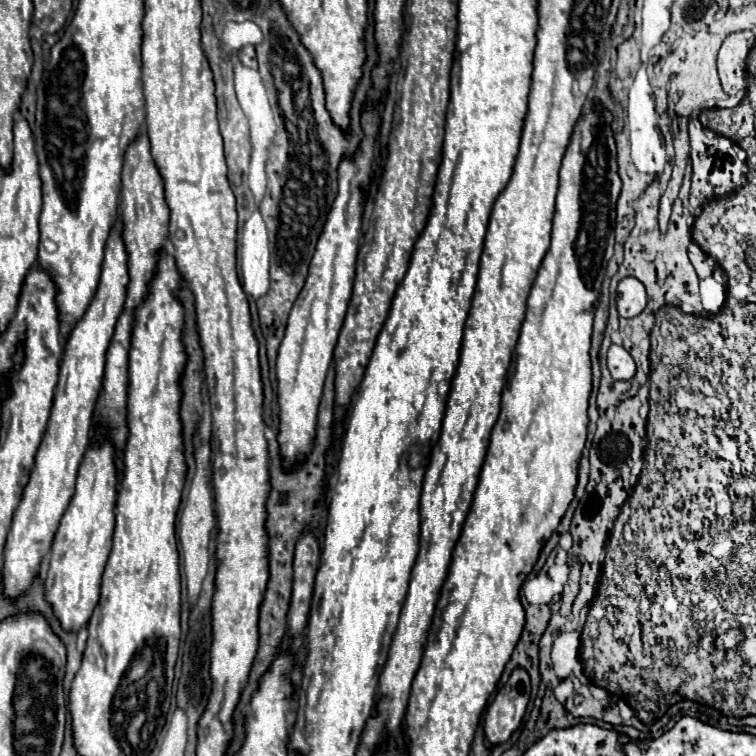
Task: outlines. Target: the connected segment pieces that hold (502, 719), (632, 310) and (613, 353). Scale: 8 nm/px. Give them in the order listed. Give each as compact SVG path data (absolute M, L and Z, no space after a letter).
M516 668L508 682L498 690L484 716L484 732L490 744L506 742L520 726L530 700L530 676Z
M624 278L618 284L618 314L622 318L634 318L646 308L646 290L644 284L636 278Z
M612 344L608 350L608 370L614 380L630 380L636 372L636 364L632 356L624 350L624 346Z

